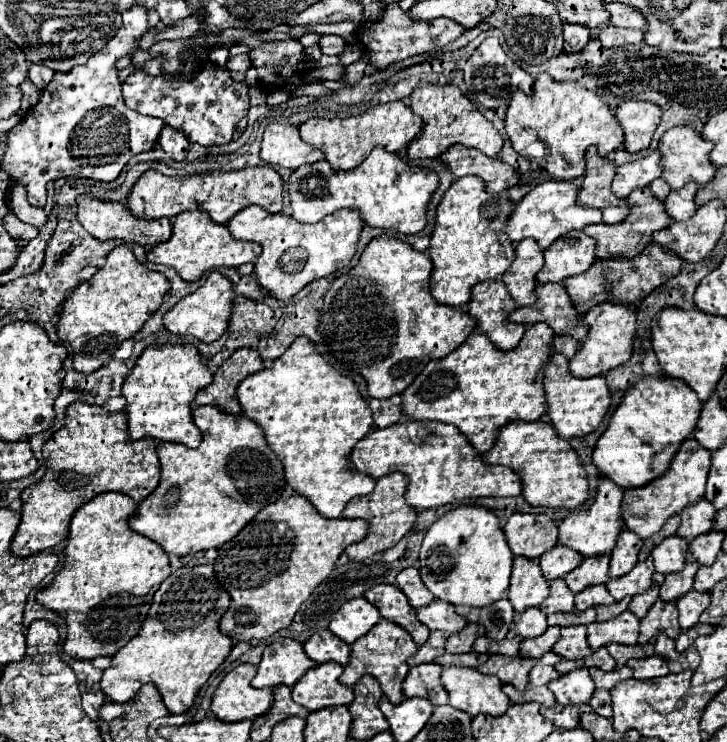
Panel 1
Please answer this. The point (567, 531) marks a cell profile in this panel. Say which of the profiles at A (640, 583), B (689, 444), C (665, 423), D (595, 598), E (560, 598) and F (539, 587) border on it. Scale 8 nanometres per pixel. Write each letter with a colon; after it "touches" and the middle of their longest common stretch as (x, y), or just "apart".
A: apart
B: touches (620, 508)
C: touches (612, 480)
D: apart
E: apart
F: apart

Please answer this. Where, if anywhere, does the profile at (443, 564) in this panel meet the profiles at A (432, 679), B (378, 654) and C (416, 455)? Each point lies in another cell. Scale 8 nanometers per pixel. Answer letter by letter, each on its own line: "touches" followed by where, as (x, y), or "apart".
A: apart
B: apart
C: touches (455, 505)

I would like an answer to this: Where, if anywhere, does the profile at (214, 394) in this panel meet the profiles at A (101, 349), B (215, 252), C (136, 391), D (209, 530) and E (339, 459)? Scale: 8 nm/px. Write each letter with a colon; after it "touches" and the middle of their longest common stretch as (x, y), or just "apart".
A: apart
B: apart
C: touches (199, 390)
D: touches (218, 408)
E: touches (239, 383)

